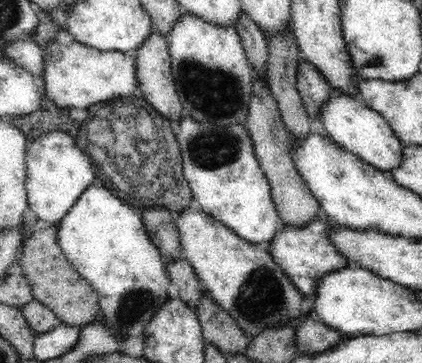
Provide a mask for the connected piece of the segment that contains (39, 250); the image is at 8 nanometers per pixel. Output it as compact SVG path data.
M56 226L40 231L28 232L18 264L22 275L31 285L35 301L47 305L58 319L67 326L81 327L92 323L98 317L98 292L84 279L69 260L63 255L58 243L58 228Z

